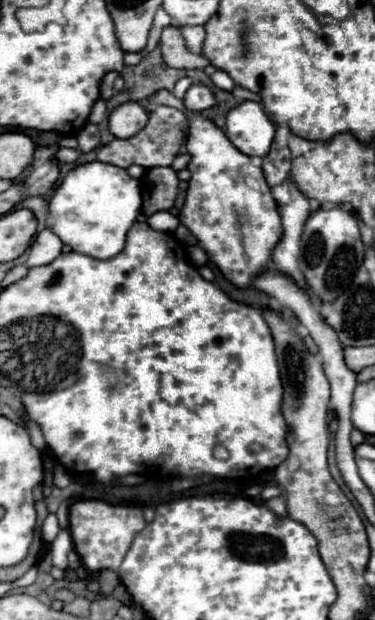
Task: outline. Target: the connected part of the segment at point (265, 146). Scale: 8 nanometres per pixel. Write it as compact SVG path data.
M243 101L227 113L227 137L249 157L265 157L269 153L275 129L261 103Z

